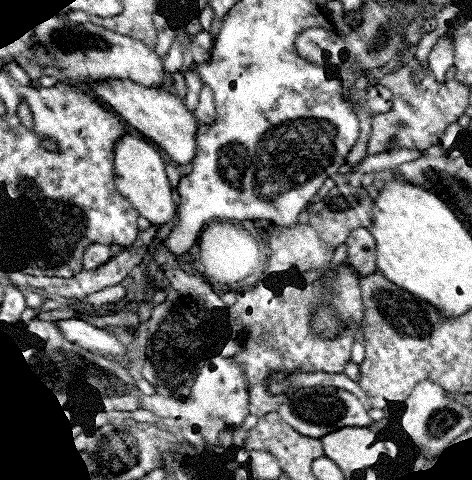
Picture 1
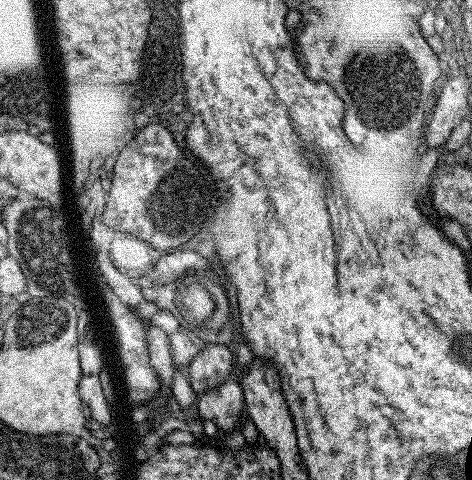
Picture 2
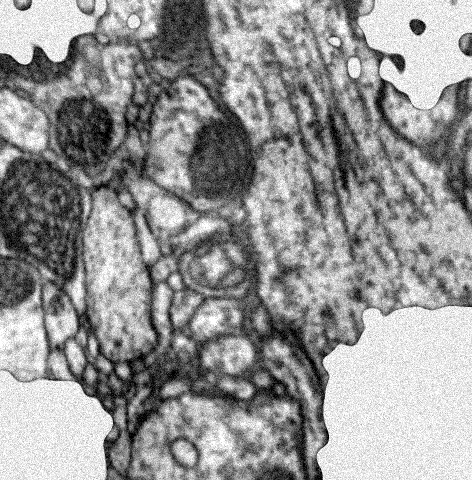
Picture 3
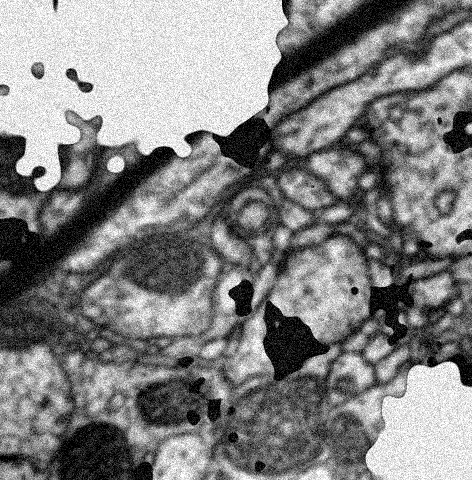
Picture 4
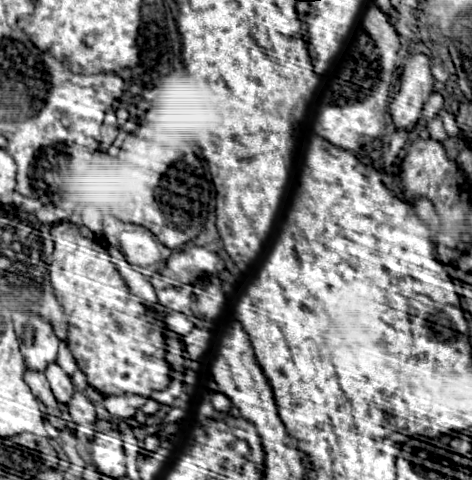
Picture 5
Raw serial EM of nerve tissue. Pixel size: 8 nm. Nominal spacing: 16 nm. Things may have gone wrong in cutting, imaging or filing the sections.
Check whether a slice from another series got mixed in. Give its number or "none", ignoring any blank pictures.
1

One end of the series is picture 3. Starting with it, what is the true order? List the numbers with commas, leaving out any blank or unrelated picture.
3, 2, 4, 5

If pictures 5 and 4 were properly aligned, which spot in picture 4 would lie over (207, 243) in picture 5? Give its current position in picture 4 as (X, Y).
(204, 233)

